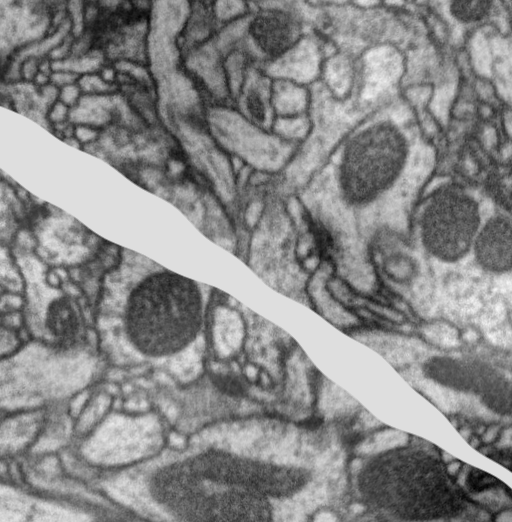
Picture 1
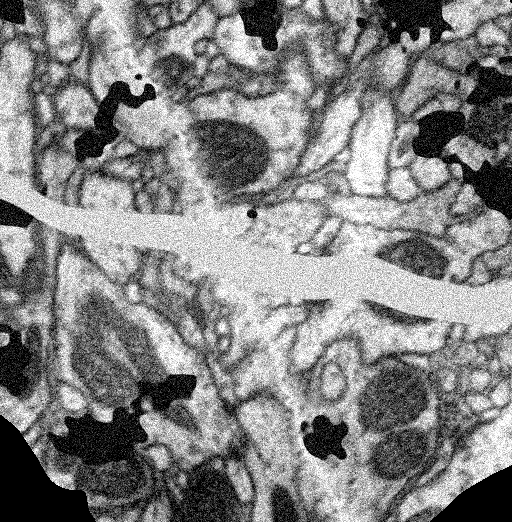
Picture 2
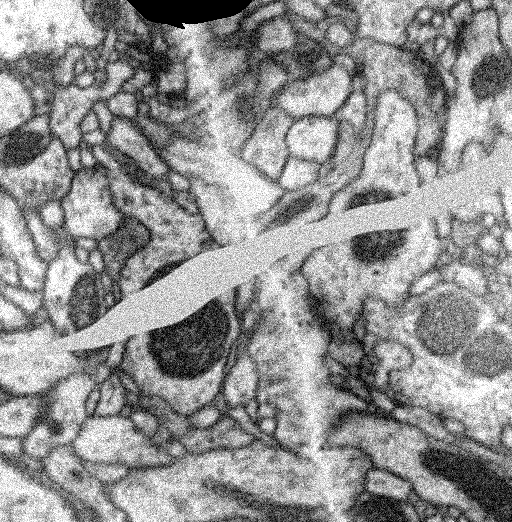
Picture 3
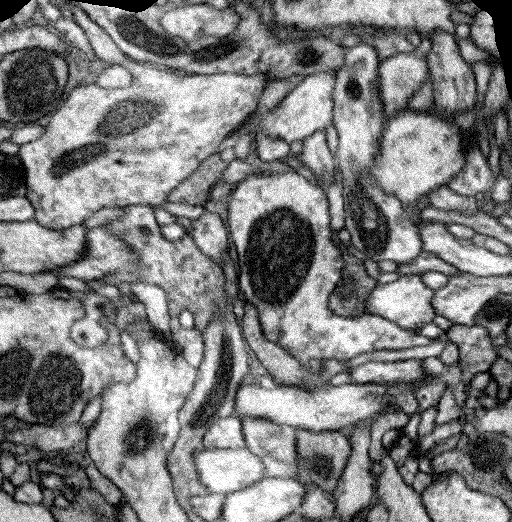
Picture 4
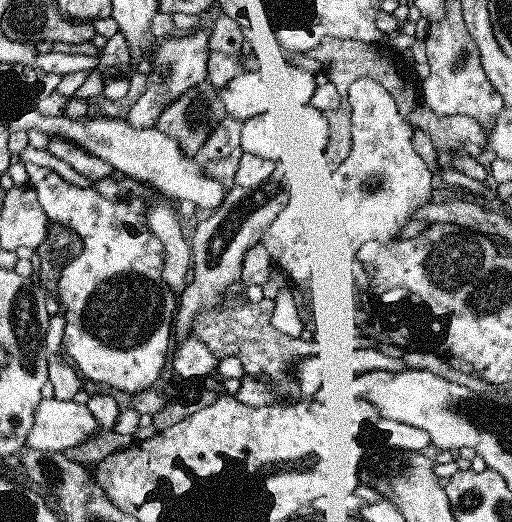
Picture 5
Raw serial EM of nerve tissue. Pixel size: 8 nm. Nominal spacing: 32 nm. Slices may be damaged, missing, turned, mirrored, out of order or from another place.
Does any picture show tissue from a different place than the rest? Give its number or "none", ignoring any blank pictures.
none

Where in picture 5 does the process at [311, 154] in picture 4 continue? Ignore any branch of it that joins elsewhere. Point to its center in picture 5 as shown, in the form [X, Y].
[65, 382]

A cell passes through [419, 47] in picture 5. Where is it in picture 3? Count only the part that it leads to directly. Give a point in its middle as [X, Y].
[449, 58]

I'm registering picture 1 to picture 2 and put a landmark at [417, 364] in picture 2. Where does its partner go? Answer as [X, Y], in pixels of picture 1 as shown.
[435, 187]

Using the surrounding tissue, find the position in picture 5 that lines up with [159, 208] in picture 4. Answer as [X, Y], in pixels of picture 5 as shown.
[230, 394]

